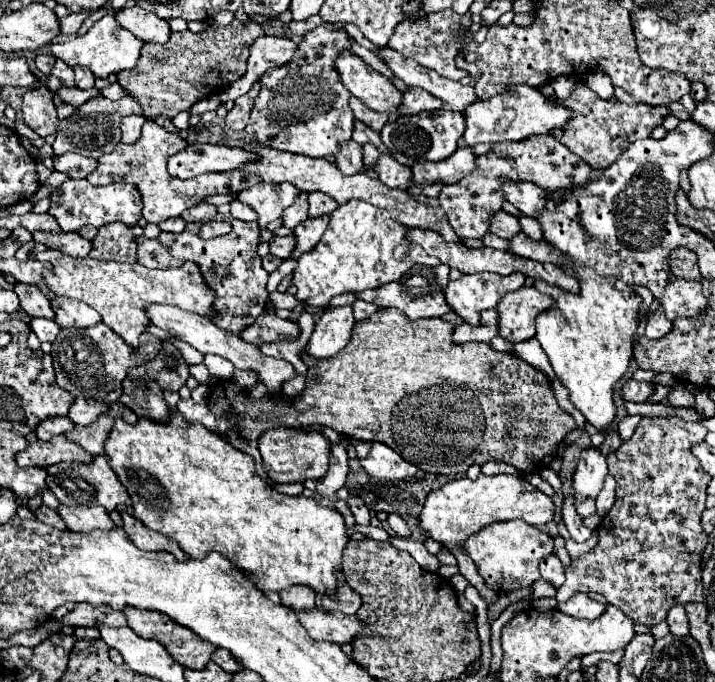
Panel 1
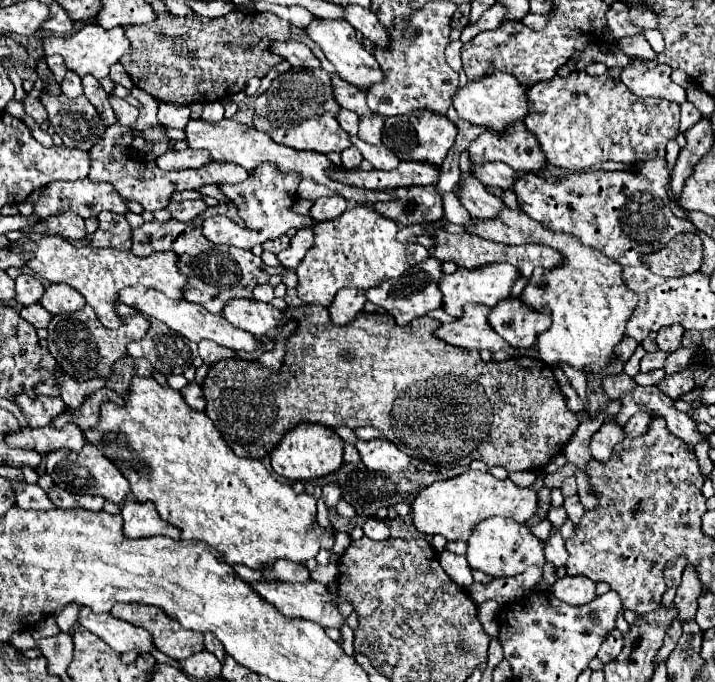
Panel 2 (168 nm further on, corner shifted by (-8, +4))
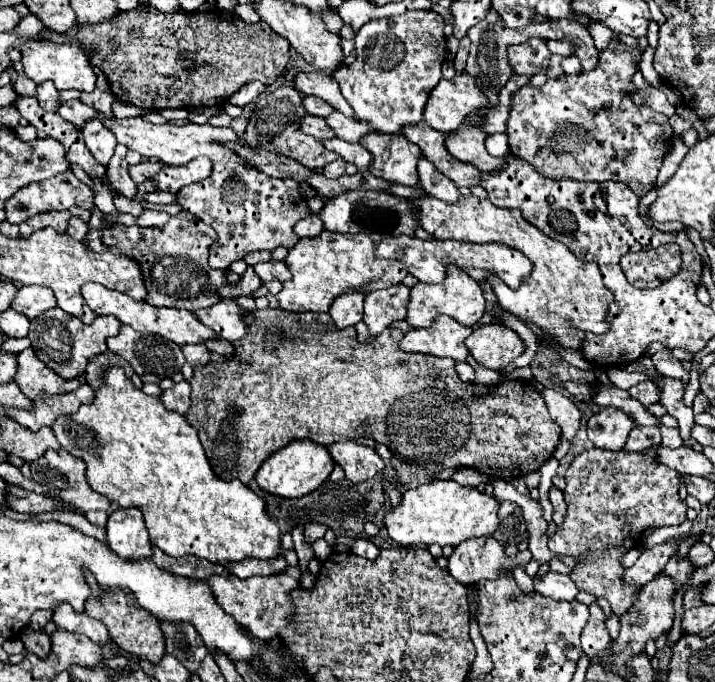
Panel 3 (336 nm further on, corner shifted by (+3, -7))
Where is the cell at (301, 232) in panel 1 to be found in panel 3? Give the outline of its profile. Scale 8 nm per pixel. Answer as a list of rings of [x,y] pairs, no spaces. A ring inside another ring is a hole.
[[[270,260],[264,264],[256,264],[254,270],[262,278],[262,282],[270,282],[270,280],[286,282],[286,280],[290,280],[290,272],[288,272],[288,266],[284,260]]]

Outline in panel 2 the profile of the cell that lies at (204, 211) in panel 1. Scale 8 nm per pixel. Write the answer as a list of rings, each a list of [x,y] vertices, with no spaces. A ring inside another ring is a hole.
[[[197,199],[197,201],[181,201],[181,203],[169,203],[167,211],[171,213],[173,219],[177,221],[193,221],[199,213],[203,213],[207,209],[207,205]]]

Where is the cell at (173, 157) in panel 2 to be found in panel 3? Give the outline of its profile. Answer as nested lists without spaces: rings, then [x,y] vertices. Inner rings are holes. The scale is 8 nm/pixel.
[[[142,160],[140,164],[130,166],[130,176],[132,176],[132,180],[134,180],[136,184],[142,184],[142,182],[150,180],[156,172],[160,172],[160,168],[162,168],[162,166],[164,166],[164,164],[160,164],[160,162]]]

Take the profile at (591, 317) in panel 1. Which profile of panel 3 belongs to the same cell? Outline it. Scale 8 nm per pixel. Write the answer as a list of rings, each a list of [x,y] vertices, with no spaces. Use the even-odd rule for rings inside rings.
[[[432,196],[422,200],[412,200],[420,208],[422,228],[436,240],[457,240],[468,242],[500,242],[510,248],[524,252],[532,264],[534,272],[526,276],[520,288],[508,288],[500,278],[490,276],[492,286],[500,306],[520,318],[522,322],[532,322],[542,330],[540,344],[554,352],[576,350],[584,346],[584,334],[604,334],[608,332],[608,306],[614,302],[612,292],[602,284],[602,274],[598,264],[584,262],[576,258],[562,242],[548,238],[536,226],[526,222],[520,210],[492,206],[490,200],[478,200],[476,196],[460,198],[458,204],[446,204]]]

